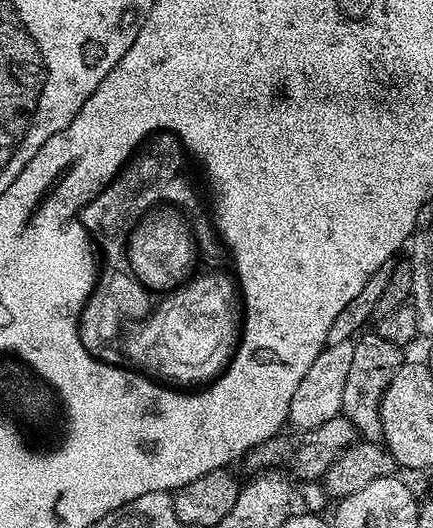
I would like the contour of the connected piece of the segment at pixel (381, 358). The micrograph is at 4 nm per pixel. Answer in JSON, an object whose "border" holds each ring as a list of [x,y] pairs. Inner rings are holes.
{"border":[[[373,330],[366,331],[353,340],[351,370],[347,374],[347,383],[343,386],[341,415],[353,423],[358,437],[366,441],[377,442],[382,439],[381,399],[391,378],[395,378],[395,374],[402,366],[401,352],[403,352],[402,345],[387,342],[387,338],[378,336]]]}

